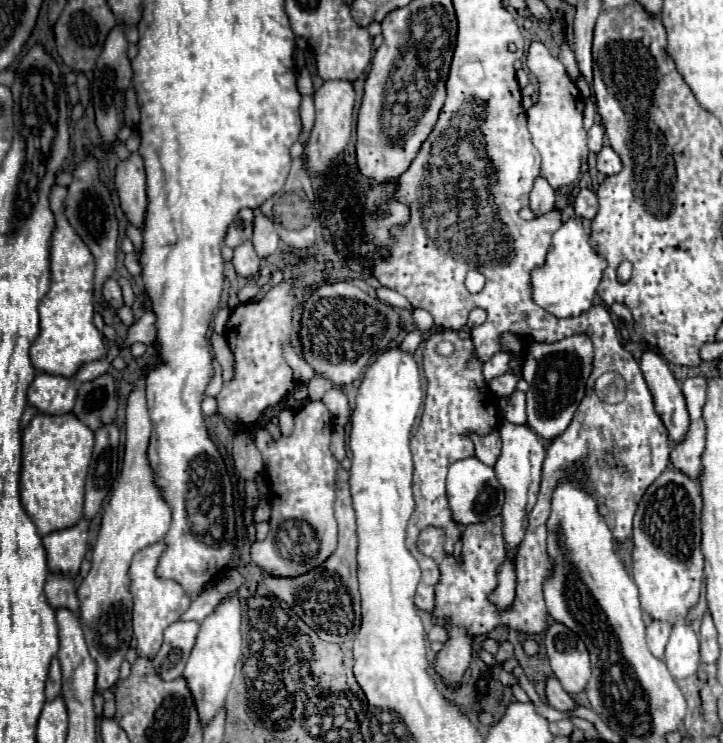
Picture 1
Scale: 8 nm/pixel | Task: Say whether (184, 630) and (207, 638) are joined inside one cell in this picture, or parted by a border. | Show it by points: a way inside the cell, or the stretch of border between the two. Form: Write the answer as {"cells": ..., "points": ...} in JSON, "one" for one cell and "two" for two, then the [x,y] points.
{"cells":"two","points":[[183,676],[186,663],[188,662],[190,653],[192,652],[192,649],[194,648],[196,642],[197,634],[199,633],[199,624]]}

